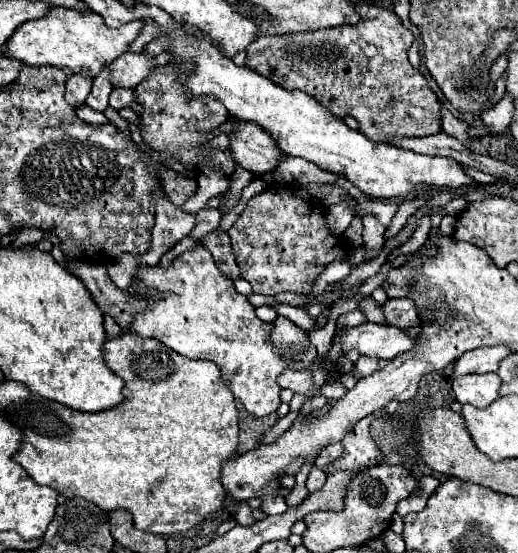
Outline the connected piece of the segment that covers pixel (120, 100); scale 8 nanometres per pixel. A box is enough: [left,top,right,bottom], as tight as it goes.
[110,89,136,111]

